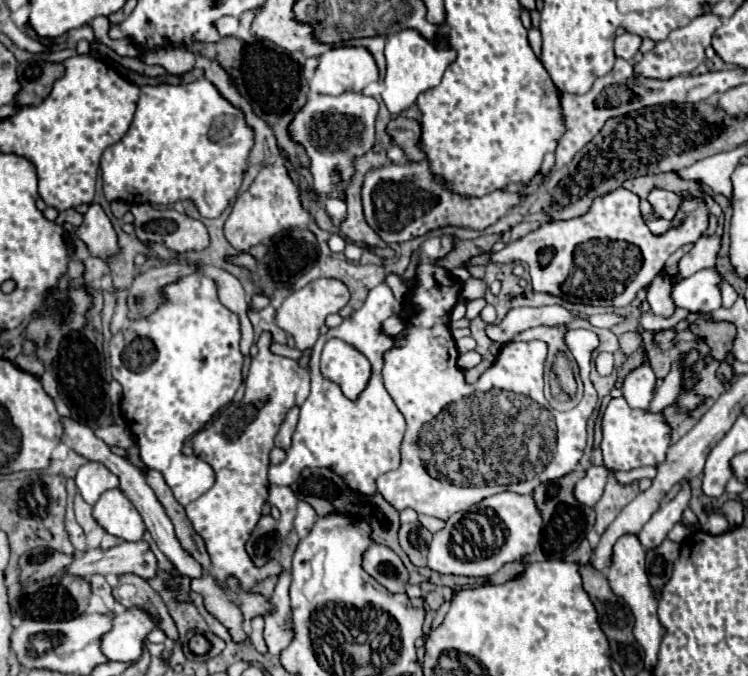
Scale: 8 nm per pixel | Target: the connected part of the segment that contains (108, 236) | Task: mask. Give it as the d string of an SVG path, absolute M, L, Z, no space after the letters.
M92 202L84 214L84 222L76 228L76 236L86 242L92 256L108 258L118 254L118 238L110 224L110 218L104 214L102 206Z

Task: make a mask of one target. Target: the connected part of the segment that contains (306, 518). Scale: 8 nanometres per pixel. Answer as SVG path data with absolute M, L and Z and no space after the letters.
M300 502L300 504L298 504L298 514L296 514L296 518L294 518L294 530L298 532L298 536L300 536L300 538L306 538L308 532L312 530L314 522L316 522L316 512L314 512L314 508L312 508L308 502Z

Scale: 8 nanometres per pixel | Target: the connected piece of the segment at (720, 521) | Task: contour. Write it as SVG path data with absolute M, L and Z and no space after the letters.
M710 514L708 520L704 522L702 530L708 534L724 534L728 530L728 522L722 514Z

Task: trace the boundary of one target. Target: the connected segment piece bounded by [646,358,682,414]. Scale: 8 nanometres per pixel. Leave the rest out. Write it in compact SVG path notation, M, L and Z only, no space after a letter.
M676 358L674 362L672 362L672 366L670 366L670 372L666 374L666 378L664 378L664 384L660 386L660 390L656 392L656 396L652 398L652 402L648 404L648 412L652 412L652 414L660 414L668 404L672 404L674 402L674 398L678 396L678 392L682 390L682 384L680 384L680 366L678 366L678 360L680 358Z

